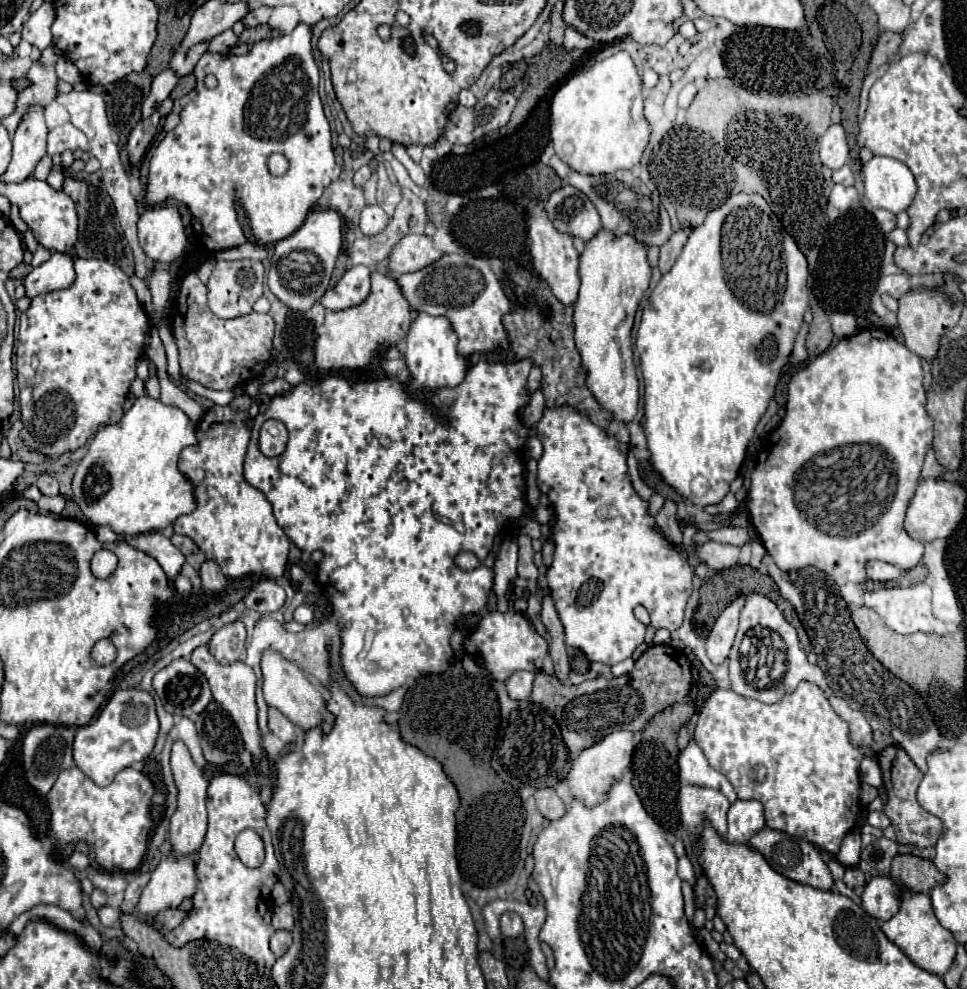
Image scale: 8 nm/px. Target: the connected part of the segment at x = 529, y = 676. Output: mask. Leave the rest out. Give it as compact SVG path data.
M516 672L506 680L506 688L510 698L514 700L528 700L530 692L532 692L532 682L534 682L534 674L532 672Z

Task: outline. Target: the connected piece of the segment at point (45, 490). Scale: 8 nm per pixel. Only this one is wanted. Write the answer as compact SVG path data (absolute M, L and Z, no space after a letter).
M40 474L36 480L36 486L44 496L58 496L58 480L50 474Z

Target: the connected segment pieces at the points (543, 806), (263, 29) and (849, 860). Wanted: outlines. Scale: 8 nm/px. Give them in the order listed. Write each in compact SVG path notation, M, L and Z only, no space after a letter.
M538 788L534 792L534 798L536 798L536 806L538 806L538 810L542 812L544 818L558 820L566 814L564 802L556 796L556 792L552 788Z
M262 24L262 26L256 26L256 28L246 28L238 38L240 38L240 44L254 44L258 40L264 40L270 36L270 26L268 24Z
M852 830L846 834L846 838L842 840L842 846L840 846L840 852L836 856L836 860L842 864L842 866L856 866L860 862L860 850L862 850L862 844L860 844L860 832L858 830Z

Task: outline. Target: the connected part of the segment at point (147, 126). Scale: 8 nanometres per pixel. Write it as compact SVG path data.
M164 100L160 104L160 108L150 118L140 120L134 126L134 130L130 132L128 142L126 142L126 150L128 150L128 156L130 156L130 164L138 164L143 159L147 148L154 140L154 134L158 130L160 118L162 116L168 116L170 114L170 108L172 108L172 100Z

